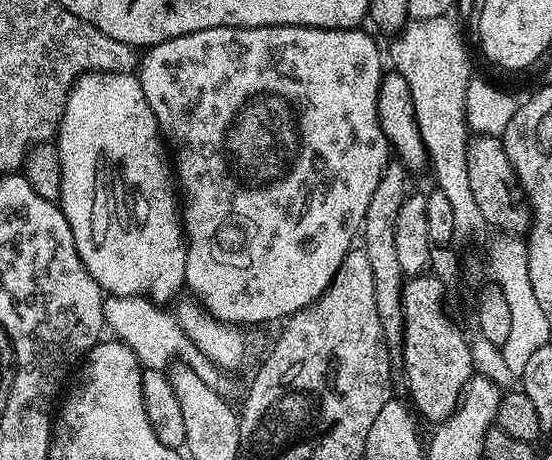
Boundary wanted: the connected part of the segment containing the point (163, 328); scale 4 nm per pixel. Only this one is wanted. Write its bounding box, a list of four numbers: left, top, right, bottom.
[102,294,243,403]

